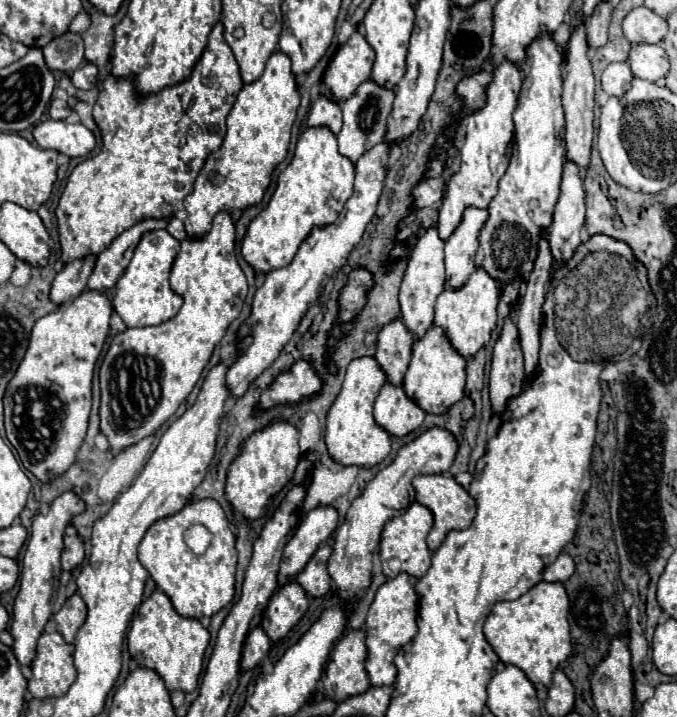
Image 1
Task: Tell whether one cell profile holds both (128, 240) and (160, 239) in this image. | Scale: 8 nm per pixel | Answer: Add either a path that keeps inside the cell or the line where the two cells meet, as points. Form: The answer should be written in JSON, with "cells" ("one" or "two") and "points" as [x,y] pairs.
{"cells":"two","points":[[113,293],[117,281],[126,271],[128,264],[130,264],[134,250],[138,247],[141,237],[146,232],[166,229]]}

